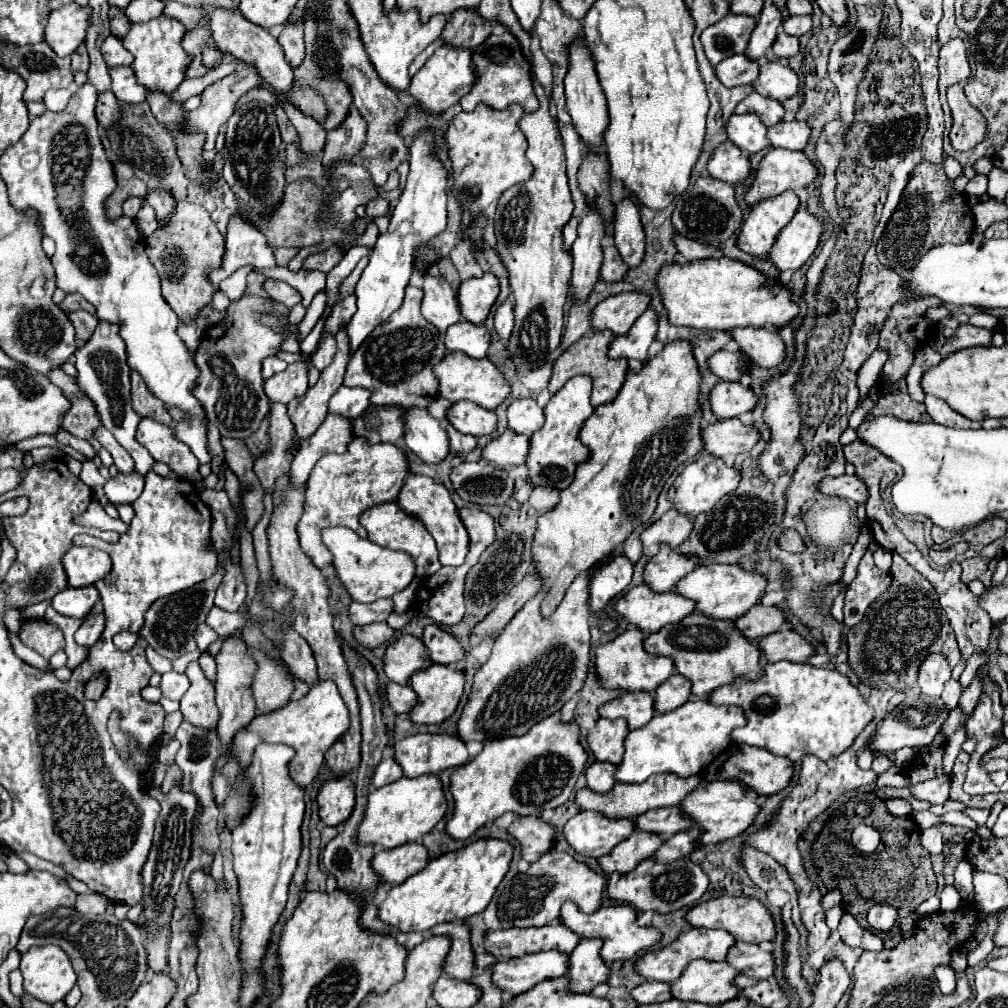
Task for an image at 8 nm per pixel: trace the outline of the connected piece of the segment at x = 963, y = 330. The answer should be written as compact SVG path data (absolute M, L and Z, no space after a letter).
M961 324L951 338L941 348L941 356L949 356L955 350L967 348L967 346L987 346L991 342L991 332L985 328L975 328L971 324Z

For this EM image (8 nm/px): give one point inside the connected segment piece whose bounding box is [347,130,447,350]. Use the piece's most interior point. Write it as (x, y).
(420, 214)

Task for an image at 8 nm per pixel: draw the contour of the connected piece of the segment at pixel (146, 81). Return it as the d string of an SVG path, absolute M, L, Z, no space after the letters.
M159 16L159 18L153 18L151 22L131 26L129 34L123 38L123 44L135 58L131 68L135 72L135 80L139 80L139 84L145 90L171 94L183 82L185 68L191 60L187 56L187 52L181 48L183 36L185 36L183 24L179 24L179 20L173 20L167 16Z

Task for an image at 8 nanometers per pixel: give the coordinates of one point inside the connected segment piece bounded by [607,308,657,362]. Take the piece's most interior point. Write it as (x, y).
(634, 344)

